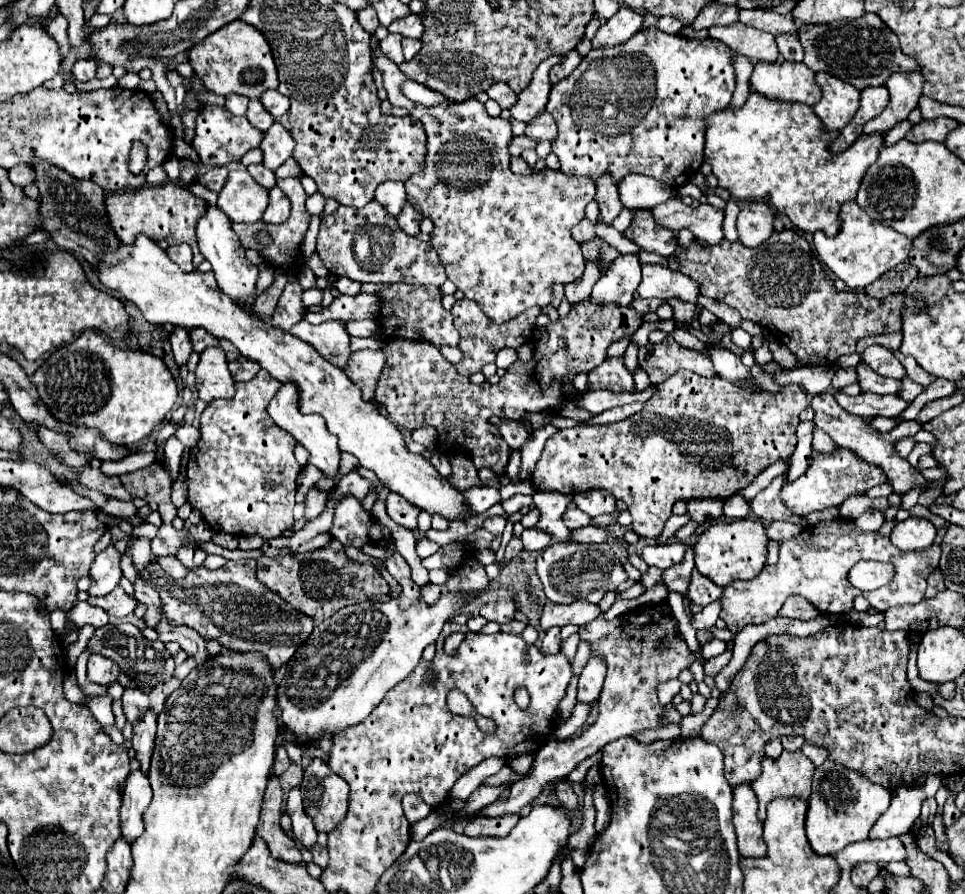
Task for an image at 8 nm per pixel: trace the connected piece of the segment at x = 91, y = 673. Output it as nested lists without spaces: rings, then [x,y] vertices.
[[[92,654],[88,660],[88,680],[96,684],[110,684],[118,680],[120,672],[122,670],[120,666],[116,666],[116,662],[112,662],[110,658],[102,658],[100,654]]]

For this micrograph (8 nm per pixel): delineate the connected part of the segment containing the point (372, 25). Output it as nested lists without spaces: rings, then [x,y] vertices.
[[[366,6],[366,10],[358,10],[356,12],[358,20],[360,20],[360,26],[364,26],[370,34],[374,34],[374,30],[378,28],[378,18],[376,18],[376,12],[372,10],[372,6]]]

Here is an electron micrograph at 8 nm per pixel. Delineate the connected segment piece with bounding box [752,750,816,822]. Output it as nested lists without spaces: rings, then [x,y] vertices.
[[[784,750],[778,758],[764,758],[762,760],[762,774],[752,782],[752,790],[758,798],[758,818],[764,822],[766,806],[774,798],[784,796],[798,796],[806,798],[812,792],[812,774],[814,764],[802,754],[802,750],[788,752]]]

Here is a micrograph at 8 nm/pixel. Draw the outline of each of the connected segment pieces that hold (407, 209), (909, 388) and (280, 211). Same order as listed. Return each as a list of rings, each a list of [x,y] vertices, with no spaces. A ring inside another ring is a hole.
[[[410,202],[404,204],[404,210],[396,216],[400,228],[410,234],[410,236],[416,236],[420,232],[420,220],[422,220],[422,214],[410,206]]]
[[[902,378],[902,390],[900,390],[900,398],[904,398],[906,402],[912,402],[918,394],[922,392],[922,386],[918,386],[916,382],[912,382],[910,378]]]
[[[274,186],[270,190],[270,204],[268,204],[262,220],[270,222],[270,224],[282,224],[288,220],[288,214],[290,214],[288,198],[284,196],[284,192],[278,186]]]

